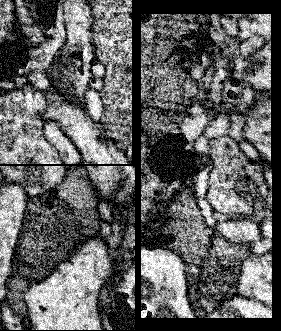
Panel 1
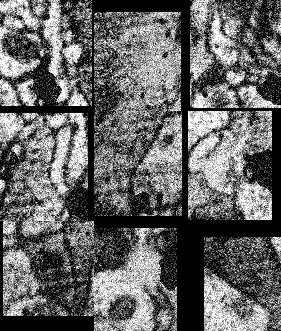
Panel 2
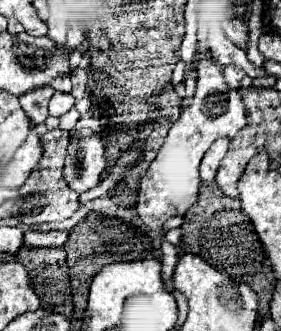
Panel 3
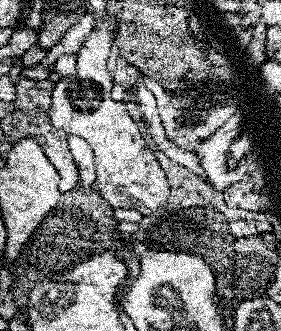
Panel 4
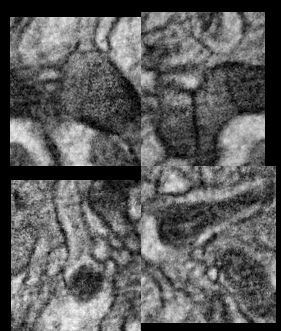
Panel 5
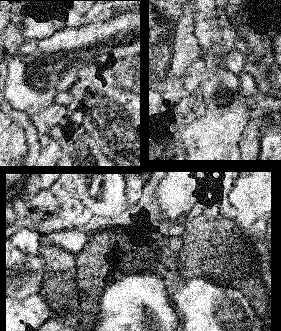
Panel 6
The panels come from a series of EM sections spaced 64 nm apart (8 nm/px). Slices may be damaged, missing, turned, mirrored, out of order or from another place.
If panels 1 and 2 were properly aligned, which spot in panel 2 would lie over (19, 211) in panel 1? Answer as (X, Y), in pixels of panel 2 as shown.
(246, 211)

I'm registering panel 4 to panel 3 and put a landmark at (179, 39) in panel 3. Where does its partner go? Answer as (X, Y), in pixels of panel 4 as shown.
(128, 28)

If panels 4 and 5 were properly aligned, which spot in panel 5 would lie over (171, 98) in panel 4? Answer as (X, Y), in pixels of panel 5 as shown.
(269, 265)

